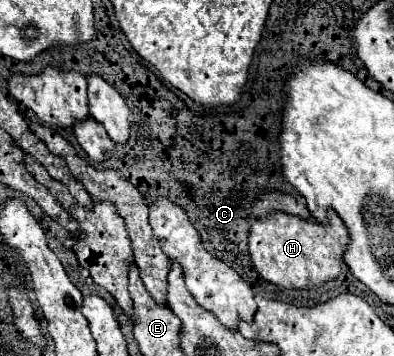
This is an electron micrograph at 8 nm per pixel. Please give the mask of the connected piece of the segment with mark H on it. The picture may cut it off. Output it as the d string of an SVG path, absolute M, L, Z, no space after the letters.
M270 213L266 219L258 219L248 237L248 251L260 277L280 289L318 289L324 283L338 277L342 269L344 251L348 245L348 231L336 213L328 213L330 225L308 223L288 213Z

